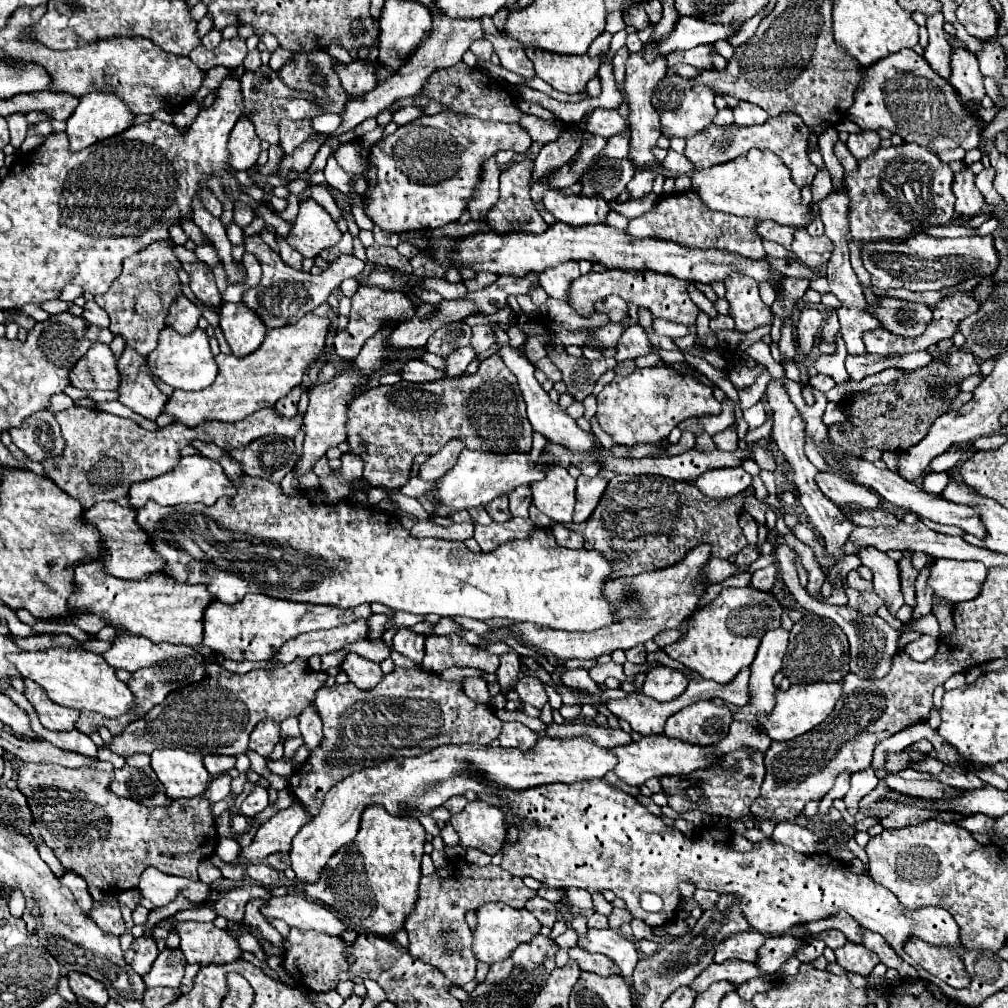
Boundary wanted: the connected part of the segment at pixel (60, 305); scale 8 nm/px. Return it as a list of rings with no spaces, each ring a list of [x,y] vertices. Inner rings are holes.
[[[58,299],[49,300],[41,305],[41,308],[51,315],[68,310],[68,303]]]

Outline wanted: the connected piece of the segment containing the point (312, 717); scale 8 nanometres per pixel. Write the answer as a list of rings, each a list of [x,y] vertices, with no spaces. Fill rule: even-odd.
[[[310,705],[308,709],[304,709],[300,713],[298,719],[300,719],[300,731],[302,731],[304,745],[308,747],[308,751],[314,751],[322,741],[322,721],[320,721],[316,709]]]

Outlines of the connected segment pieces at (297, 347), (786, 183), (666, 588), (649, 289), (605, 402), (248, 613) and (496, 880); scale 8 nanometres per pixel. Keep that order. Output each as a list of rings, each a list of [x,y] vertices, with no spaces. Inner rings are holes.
[[[308,313],[294,325],[268,329],[266,341],[254,353],[246,357],[218,354],[214,357],[218,366],[214,385],[202,391],[174,389],[172,397],[166,403],[164,413],[172,415],[176,423],[182,423],[194,429],[202,425],[202,421],[214,421],[214,419],[234,423],[262,407],[274,405],[294,385],[302,383],[302,373],[306,371],[308,363],[318,359],[320,351],[324,349],[328,325],[330,325],[328,317],[316,317]]]
[[[750,149],[744,157],[734,161],[694,171],[692,189],[698,193],[702,205],[712,211],[752,217],[758,221],[772,219],[782,225],[794,225],[796,229],[808,227],[812,221],[810,209],[802,205],[800,189],[794,185],[788,167],[768,149]]]
[[[700,545],[692,549],[684,557],[684,561],[676,563],[674,567],[666,567],[662,571],[650,571],[650,573],[642,573],[634,577],[618,577],[618,579],[608,581],[604,587],[604,597],[612,605],[614,613],[618,615],[618,621],[608,627],[588,631],[588,633],[566,633],[566,631],[550,631],[546,627],[538,627],[530,623],[516,623],[490,629],[488,635],[480,637],[480,645],[476,645],[476,649],[488,649],[494,641],[514,635],[514,639],[524,647],[550,651],[556,657],[556,661],[560,661],[560,665],[556,665],[556,671],[552,673],[554,683],[560,687],[562,685],[560,677],[566,671],[562,663],[570,659],[596,659],[600,655],[610,655],[614,649],[626,651],[626,649],[636,647],[638,643],[652,639],[656,633],[664,629],[678,627],[680,621],[686,615],[690,615],[698,605],[698,595],[702,595],[704,591],[704,585],[700,585],[702,583],[700,569],[708,561],[708,557],[710,557],[710,547]]]
[[[608,269],[608,271],[602,271],[602,273],[590,271],[590,273],[578,277],[574,283],[570,283],[568,303],[578,311],[578,315],[592,317],[596,313],[594,303],[598,299],[604,299],[608,295],[620,295],[624,301],[634,303],[638,309],[640,307],[650,309],[654,319],[666,319],[670,323],[680,323],[680,325],[692,327],[696,323],[696,317],[698,317],[700,309],[690,299],[688,285],[694,285],[694,283],[678,281],[676,277],[660,275],[660,273],[654,273],[654,271],[624,271],[624,269]]]
[[[644,367],[628,377],[614,377],[596,399],[596,419],[600,427],[614,439],[614,443],[626,447],[640,441],[666,441],[668,433],[682,421],[720,413],[720,403],[714,397],[712,387],[698,383],[686,371],[666,371],[664,367]]]
[[[246,595],[242,601],[234,605],[210,601],[208,609],[204,611],[202,645],[220,653],[224,659],[232,661],[272,659],[274,653],[278,653],[280,645],[284,645],[288,639],[300,633],[332,629],[370,615],[372,615],[370,605],[358,605],[354,609],[338,609],[328,605],[308,605],[308,603],[272,599],[266,595]]]
[[[460,861],[456,867],[454,863],[446,863],[444,867],[436,869],[432,875],[420,879],[418,901],[412,915],[406,919],[404,929],[408,931],[408,953],[436,969],[440,969],[448,979],[456,985],[464,987],[476,975],[476,957],[472,951],[472,931],[466,925],[466,913],[476,913],[478,907],[500,901],[510,907],[524,907],[530,897],[536,897],[538,891],[528,889],[520,877],[510,875],[498,865],[468,865]]]

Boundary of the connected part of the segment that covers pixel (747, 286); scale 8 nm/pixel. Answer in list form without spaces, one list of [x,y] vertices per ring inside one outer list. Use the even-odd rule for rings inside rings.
[[[732,275],[724,281],[726,299],[730,303],[730,315],[736,321],[736,331],[748,333],[762,325],[772,325],[774,315],[758,295],[758,283],[744,275]]]

